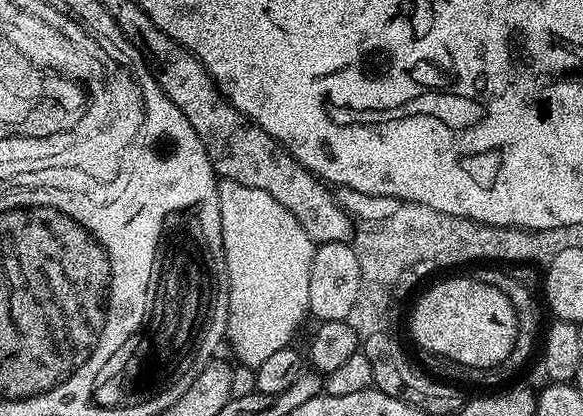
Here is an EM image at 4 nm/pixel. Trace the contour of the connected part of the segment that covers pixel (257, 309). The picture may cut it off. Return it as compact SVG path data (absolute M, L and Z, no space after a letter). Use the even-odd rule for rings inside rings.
M221 179L218 184L218 199L220 200L220 228L222 229L222 251L226 257L226 271L230 281L230 291L228 292L228 320L226 321L226 338L228 346L234 349L234 354L249 369L255 370L258 366L268 360L268 356L275 355L279 350L289 347L294 341L294 333L302 326L302 321L308 318L310 314L310 305L308 304L308 276L312 272L312 256L316 249L316 244L300 228L300 220L284 208L284 204L279 204L277 200L272 200L268 192L260 192L260 188L248 188L248 184L236 184L236 180Z

